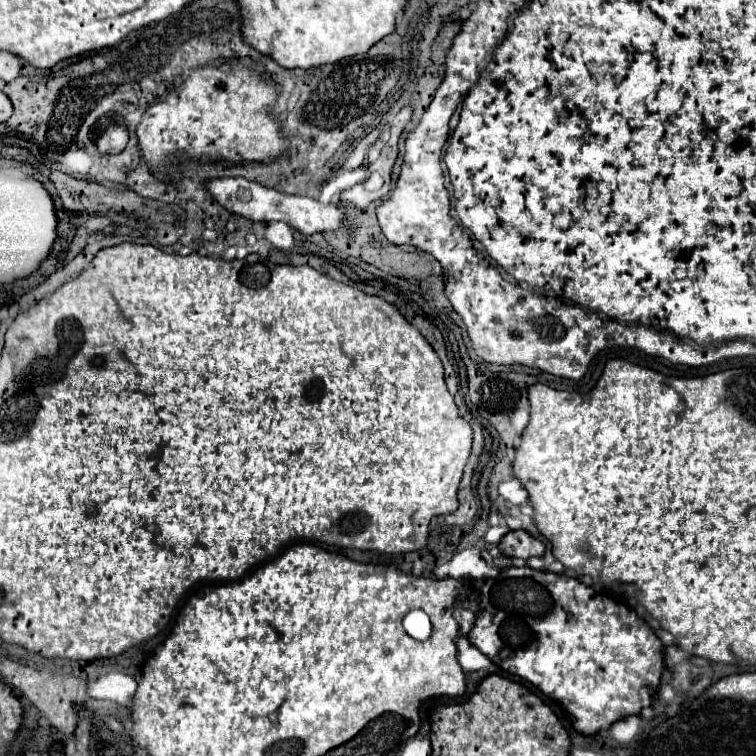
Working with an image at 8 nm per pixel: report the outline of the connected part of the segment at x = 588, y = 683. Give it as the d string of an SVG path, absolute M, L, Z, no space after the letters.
M509 567L501 571L497 579L473 581L473 587L483 595L483 601L475 621L479 637L469 637L469 641L503 671L519 675L537 685L545 697L563 703L573 715L575 731L597 735L601 729L609 729L615 721L639 715L641 709L651 707L663 671L667 671L663 655L665 647L635 609L597 593L579 579L535 571L531 567Z

